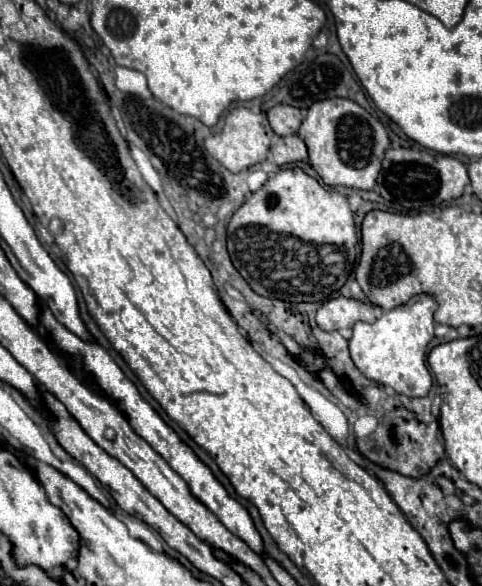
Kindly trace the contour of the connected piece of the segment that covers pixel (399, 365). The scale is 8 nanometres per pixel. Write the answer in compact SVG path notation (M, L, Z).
M427 294L417 298L419 300L413 300L413 304L383 312L383 316L371 324L357 322L353 326L353 338L349 340L351 358L363 376L383 386L391 386L397 394L405 396L425 396L431 388L431 374L425 366L425 356L433 338L433 314L437 302Z

